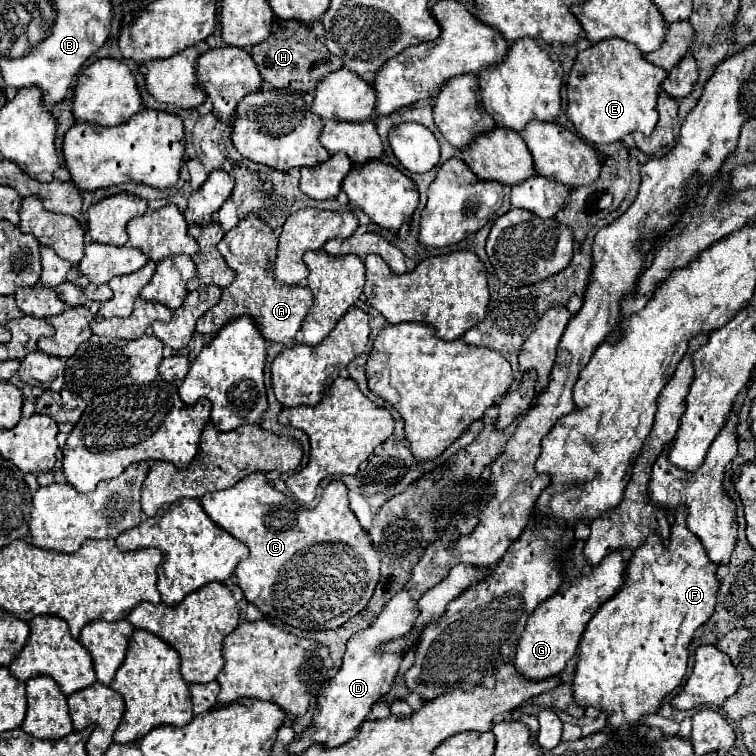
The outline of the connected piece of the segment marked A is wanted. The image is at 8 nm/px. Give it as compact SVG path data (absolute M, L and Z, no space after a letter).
M247 214L233 230L223 236L217 248L225 258L227 266L233 268L237 276L231 286L223 288L219 304L207 310L197 320L197 332L215 334L237 316L249 314L261 324L261 332L267 340L289 344L301 330L303 320L307 318L307 312L313 306L313 294L307 286L287 286L275 280L273 262L277 250L277 236L273 234L271 226L257 214Z

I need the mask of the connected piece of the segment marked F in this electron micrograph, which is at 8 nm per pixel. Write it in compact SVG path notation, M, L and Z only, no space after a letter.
M677 508L675 522L671 524L669 546L663 548L659 534L651 534L643 548L635 550L625 570L625 580L617 594L609 598L587 624L579 642L577 668L573 678L573 698L583 708L599 708L607 712L607 728L627 736L639 726L639 720L661 708L663 698L681 684L689 644L695 630L707 622L715 608L715 596L719 582L715 578L717 566L709 560L699 538L685 524L685 508Z

